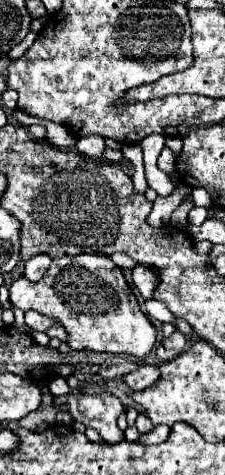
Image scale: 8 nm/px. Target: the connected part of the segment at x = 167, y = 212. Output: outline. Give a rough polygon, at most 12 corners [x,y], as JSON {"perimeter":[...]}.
{"perimeter":[[181,184],[169,198],[153,202],[147,222],[169,226],[173,210],[191,188]]}

